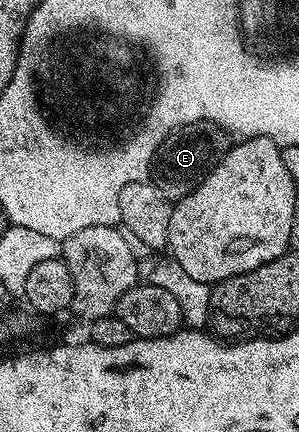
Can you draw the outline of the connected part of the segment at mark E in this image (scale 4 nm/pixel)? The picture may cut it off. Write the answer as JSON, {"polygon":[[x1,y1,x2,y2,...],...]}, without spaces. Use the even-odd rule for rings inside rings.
{"polygon":[[196,121,185,125,182,129,176,129,174,133,165,136,163,143,153,155,153,162,149,164,148,180,156,189,163,191,169,202,182,201,184,197,191,195,191,191,195,191,195,187,199,187,199,183,203,183,203,179,223,159,229,148,230,134,215,123]]}

